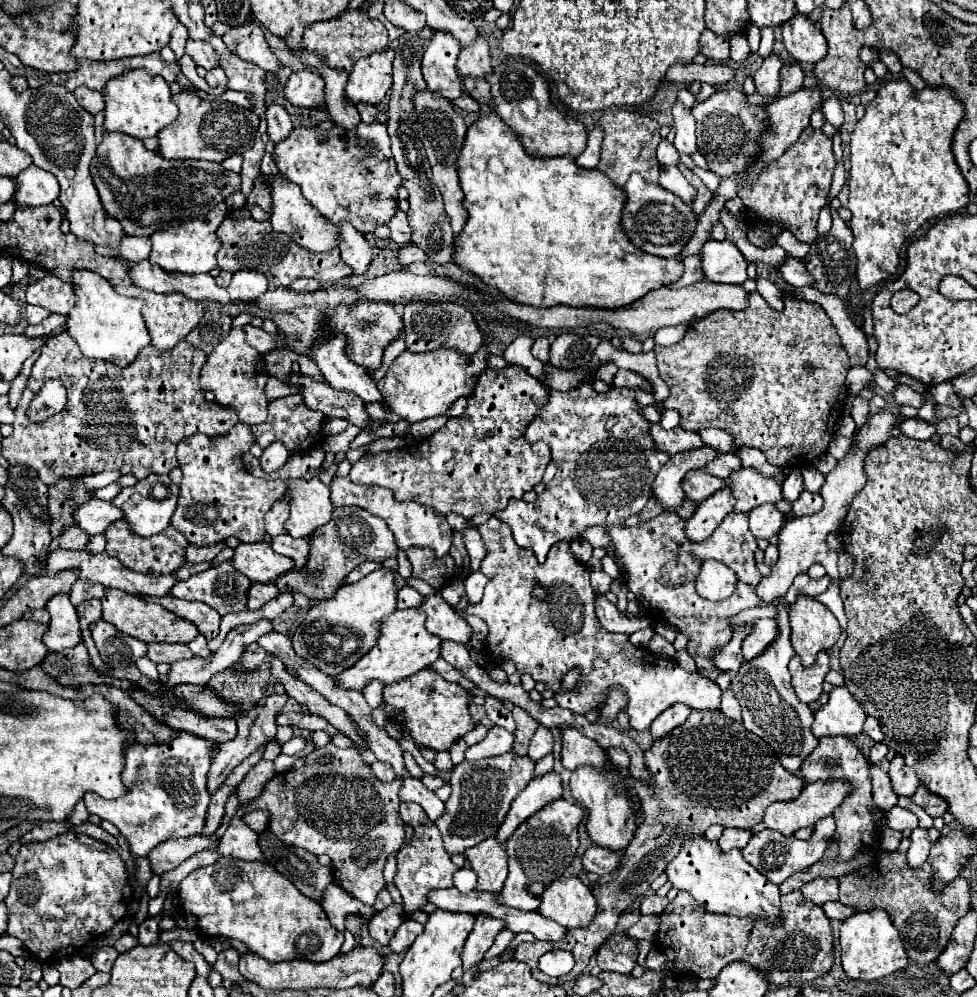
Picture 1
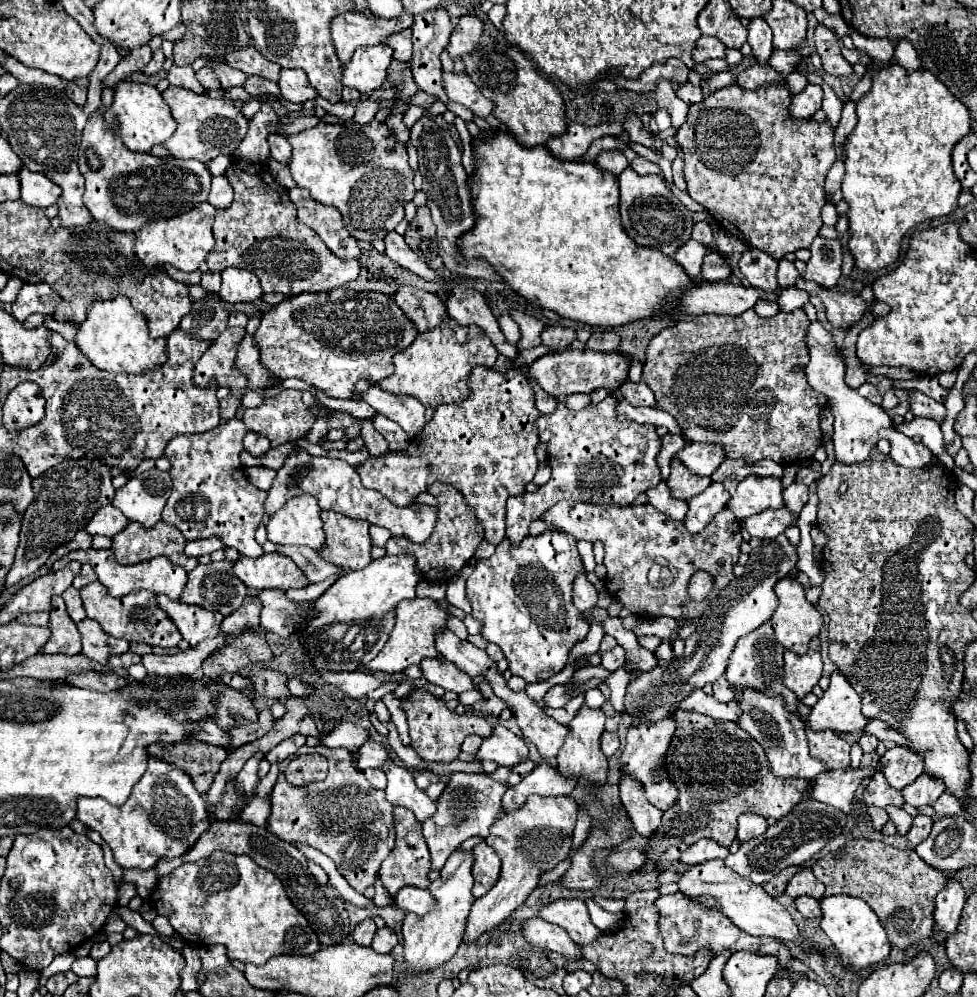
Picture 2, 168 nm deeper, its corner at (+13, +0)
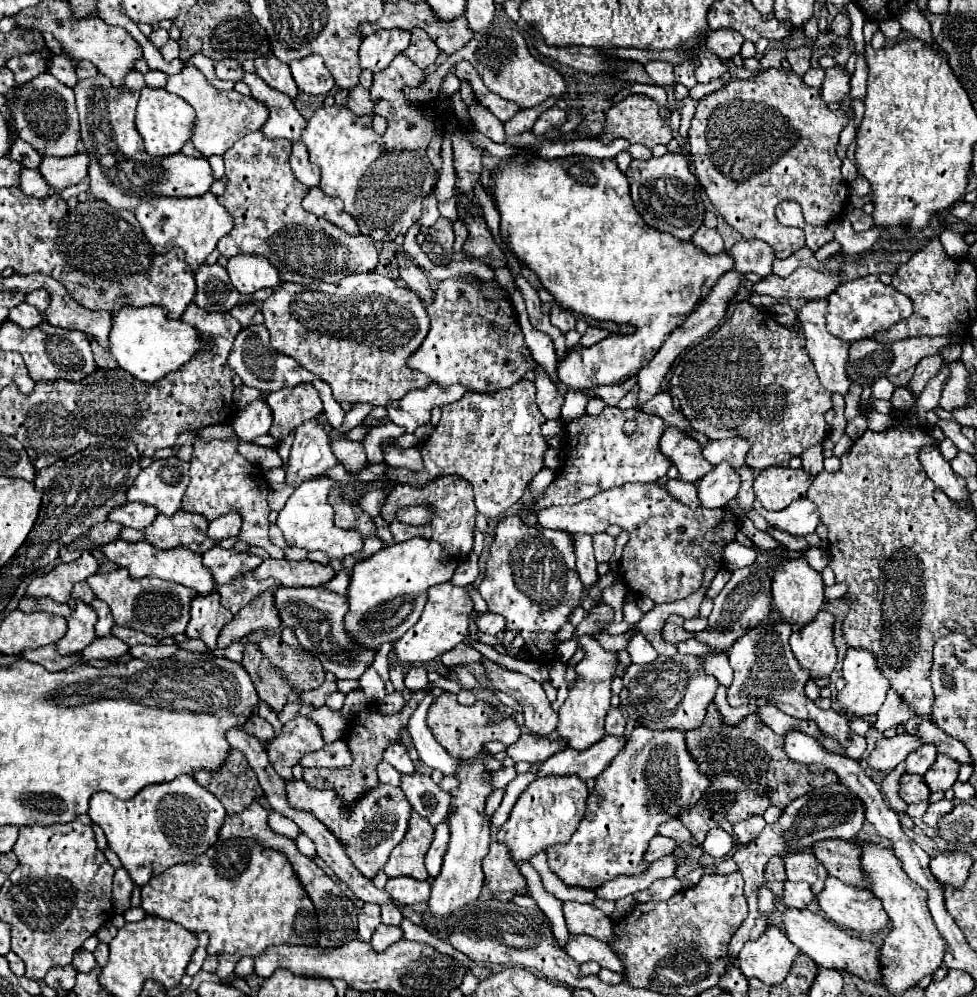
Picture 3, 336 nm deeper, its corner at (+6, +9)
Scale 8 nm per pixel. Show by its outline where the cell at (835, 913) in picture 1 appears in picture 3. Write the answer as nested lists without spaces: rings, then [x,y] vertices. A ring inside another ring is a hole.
[[[787,880],[783,886],[781,902],[785,904],[785,908],[805,908],[813,898],[815,896],[813,896],[809,884],[805,884],[805,882],[789,882]]]

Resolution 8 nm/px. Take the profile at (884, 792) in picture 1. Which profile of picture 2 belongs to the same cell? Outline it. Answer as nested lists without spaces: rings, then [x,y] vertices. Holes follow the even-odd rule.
[[[874,773],[870,783],[864,789],[864,803],[866,805],[876,805],[876,807],[902,807],[904,805],[904,797],[900,791],[896,791],[894,787],[888,785],[886,777],[882,773]]]

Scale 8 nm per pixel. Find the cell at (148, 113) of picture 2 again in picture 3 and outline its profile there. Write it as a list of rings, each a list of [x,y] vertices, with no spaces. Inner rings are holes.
[[[143,88],[141,90],[141,98],[137,104],[137,132],[143,136],[145,140],[145,150],[151,156],[173,156],[179,154],[183,144],[191,138],[193,128],[195,128],[195,110],[181,100],[179,96],[173,96],[169,92],[161,90],[153,90],[153,88]]]

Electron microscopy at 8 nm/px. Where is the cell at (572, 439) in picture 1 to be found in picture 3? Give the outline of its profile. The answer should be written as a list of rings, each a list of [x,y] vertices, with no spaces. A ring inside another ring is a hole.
[[[605,408],[599,418],[585,414],[577,420],[567,422],[565,454],[569,456],[565,458],[563,470],[555,476],[545,496],[527,508],[535,512],[537,508],[547,508],[553,504],[579,504],[581,500],[593,498],[603,490],[611,490],[627,482],[649,484],[663,478],[671,468],[671,460],[665,458],[657,448],[663,428],[665,428],[663,420],[657,420],[657,416],[645,412],[633,412],[633,408],[625,412],[617,408]],[[625,420],[637,420],[637,436],[625,436],[621,432]]]

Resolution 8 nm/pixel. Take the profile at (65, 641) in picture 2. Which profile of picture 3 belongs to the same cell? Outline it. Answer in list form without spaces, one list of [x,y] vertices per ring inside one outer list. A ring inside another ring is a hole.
[[[77,600],[75,610],[67,618],[67,634],[63,636],[61,642],[57,642],[57,652],[61,652],[61,656],[79,654],[97,638],[95,624],[97,612],[93,612],[91,606],[81,604],[81,600]]]

